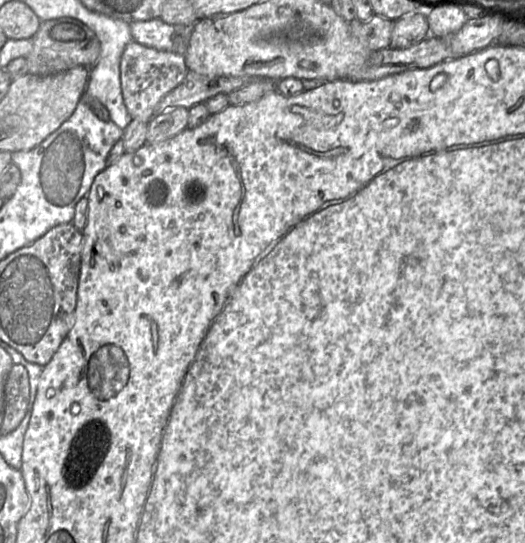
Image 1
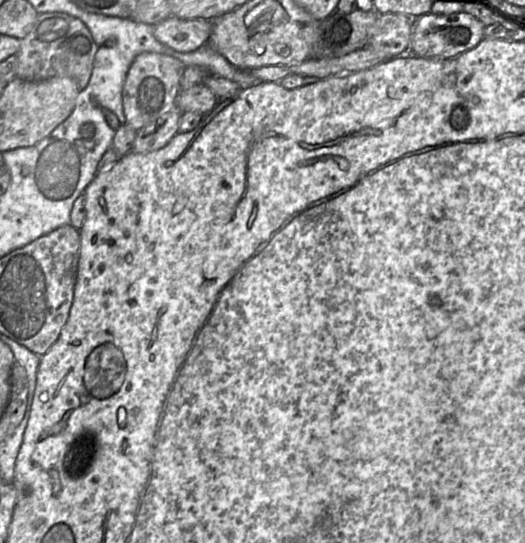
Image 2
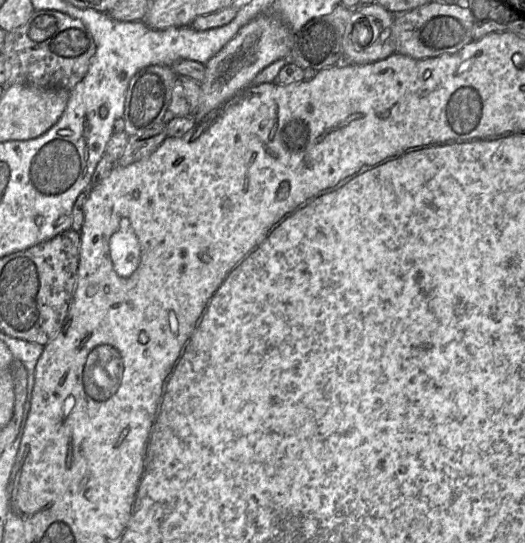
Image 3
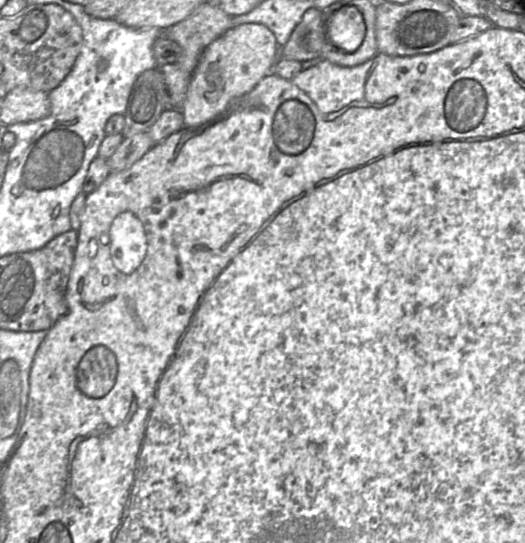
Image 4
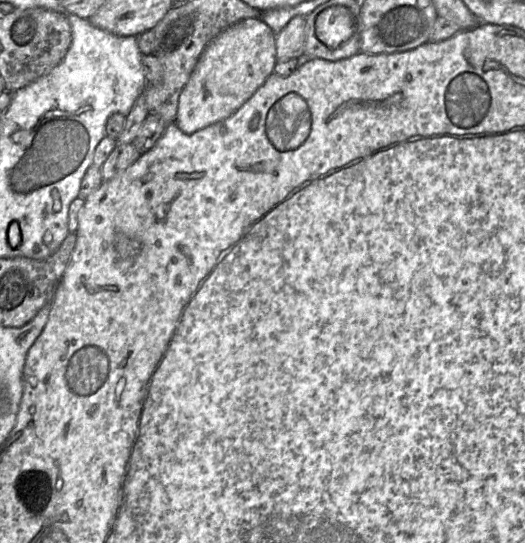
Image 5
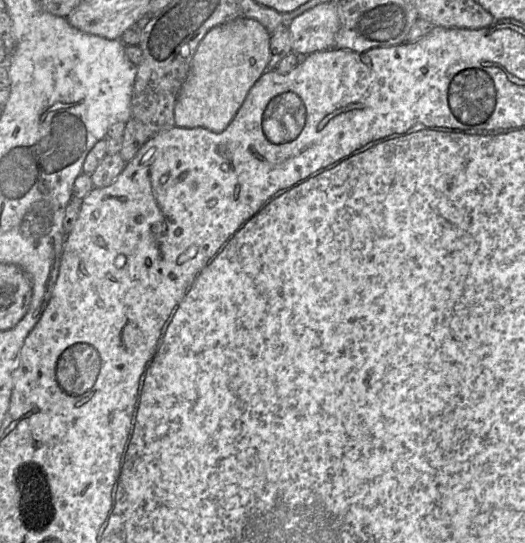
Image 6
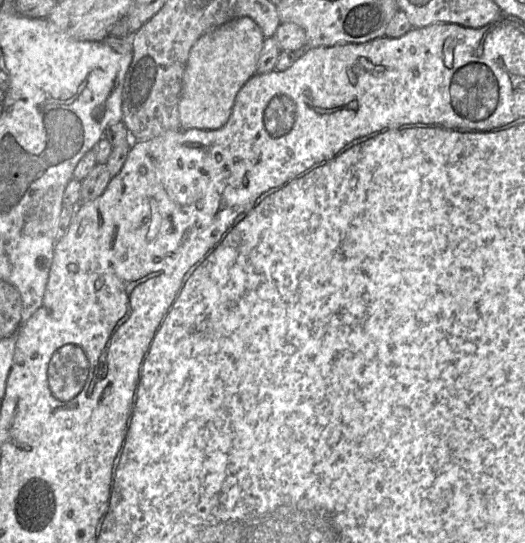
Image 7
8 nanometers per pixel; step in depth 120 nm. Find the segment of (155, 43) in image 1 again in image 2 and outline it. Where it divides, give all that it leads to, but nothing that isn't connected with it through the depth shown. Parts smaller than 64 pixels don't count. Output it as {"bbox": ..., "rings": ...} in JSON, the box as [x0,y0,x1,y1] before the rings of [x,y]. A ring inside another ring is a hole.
{"bbox":[154,16,213,52],"rings":[[[174,16],[154,25],[154,36],[178,52],[192,52],[208,43],[213,21],[180,19]]]}

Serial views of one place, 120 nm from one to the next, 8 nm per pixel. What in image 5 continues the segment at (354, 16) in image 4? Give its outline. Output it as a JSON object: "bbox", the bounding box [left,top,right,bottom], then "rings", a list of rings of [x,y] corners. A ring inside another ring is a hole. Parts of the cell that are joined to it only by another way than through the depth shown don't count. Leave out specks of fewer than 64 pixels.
{"bbox":[315,5,355,48],"rings":[[[343,5],[331,6],[316,18],[315,34],[330,48],[337,48],[355,32],[354,15]]]}

